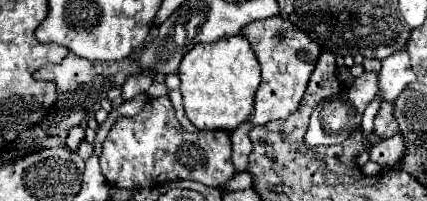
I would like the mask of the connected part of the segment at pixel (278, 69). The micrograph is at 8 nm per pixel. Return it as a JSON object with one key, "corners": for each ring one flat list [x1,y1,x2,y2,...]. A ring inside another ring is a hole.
{"corners":[[269,17,263,21,255,21,253,25,243,27,241,33,249,39,261,63,261,85,257,89,255,107,253,107,249,123,267,125,269,121,285,119,287,115,295,113,295,109,299,107,303,99,309,77,321,53,319,45,313,43,299,27,291,25,291,21,283,21,283,17]]}

